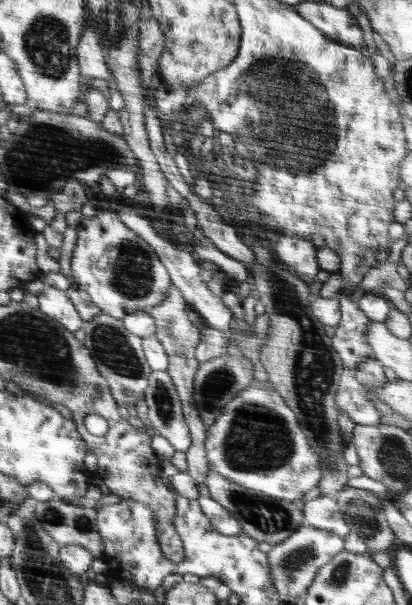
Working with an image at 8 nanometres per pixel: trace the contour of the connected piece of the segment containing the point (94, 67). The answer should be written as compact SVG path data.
M94 27L84 28L78 43L82 78L107 78L111 76L106 64L106 50L98 43L99 33Z

